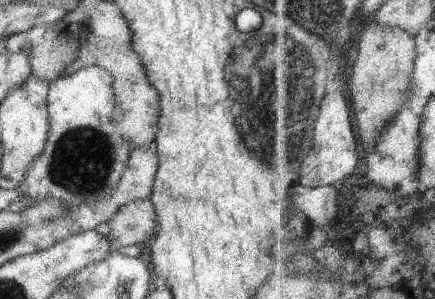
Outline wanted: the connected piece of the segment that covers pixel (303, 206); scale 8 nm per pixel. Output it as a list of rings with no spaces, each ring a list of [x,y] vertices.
[[[294,185],[294,205],[304,212],[318,227],[326,227],[338,215],[338,193],[334,187],[306,189]]]

